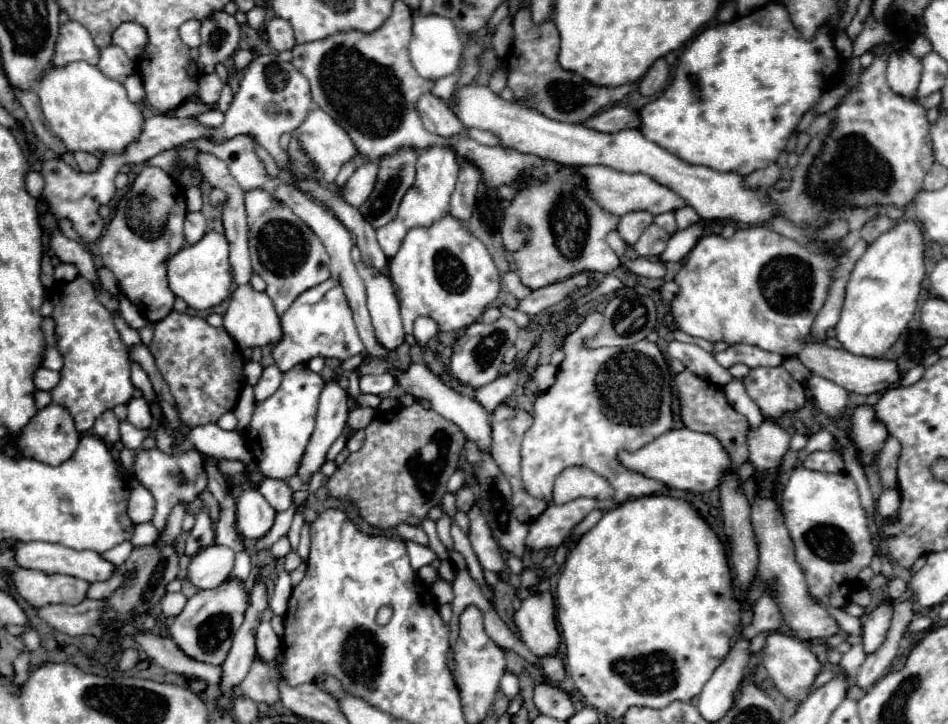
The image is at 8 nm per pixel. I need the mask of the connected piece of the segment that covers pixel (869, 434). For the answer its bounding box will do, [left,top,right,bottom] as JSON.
[850,406,888,462]

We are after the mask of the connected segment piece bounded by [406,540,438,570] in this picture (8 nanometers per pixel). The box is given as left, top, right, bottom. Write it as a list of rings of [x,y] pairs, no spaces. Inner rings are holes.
[[[412,540],[406,542],[408,546],[408,556],[410,556],[410,564],[414,570],[420,570],[424,564],[432,564],[438,556],[436,552],[430,548],[430,546],[422,546],[422,544],[416,544]]]

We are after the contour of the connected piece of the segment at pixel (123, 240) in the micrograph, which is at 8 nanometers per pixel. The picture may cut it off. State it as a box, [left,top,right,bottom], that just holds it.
[100,166,186,324]

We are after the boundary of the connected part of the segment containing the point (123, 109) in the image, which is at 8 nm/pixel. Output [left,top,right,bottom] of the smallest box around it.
[38,62,144,152]

